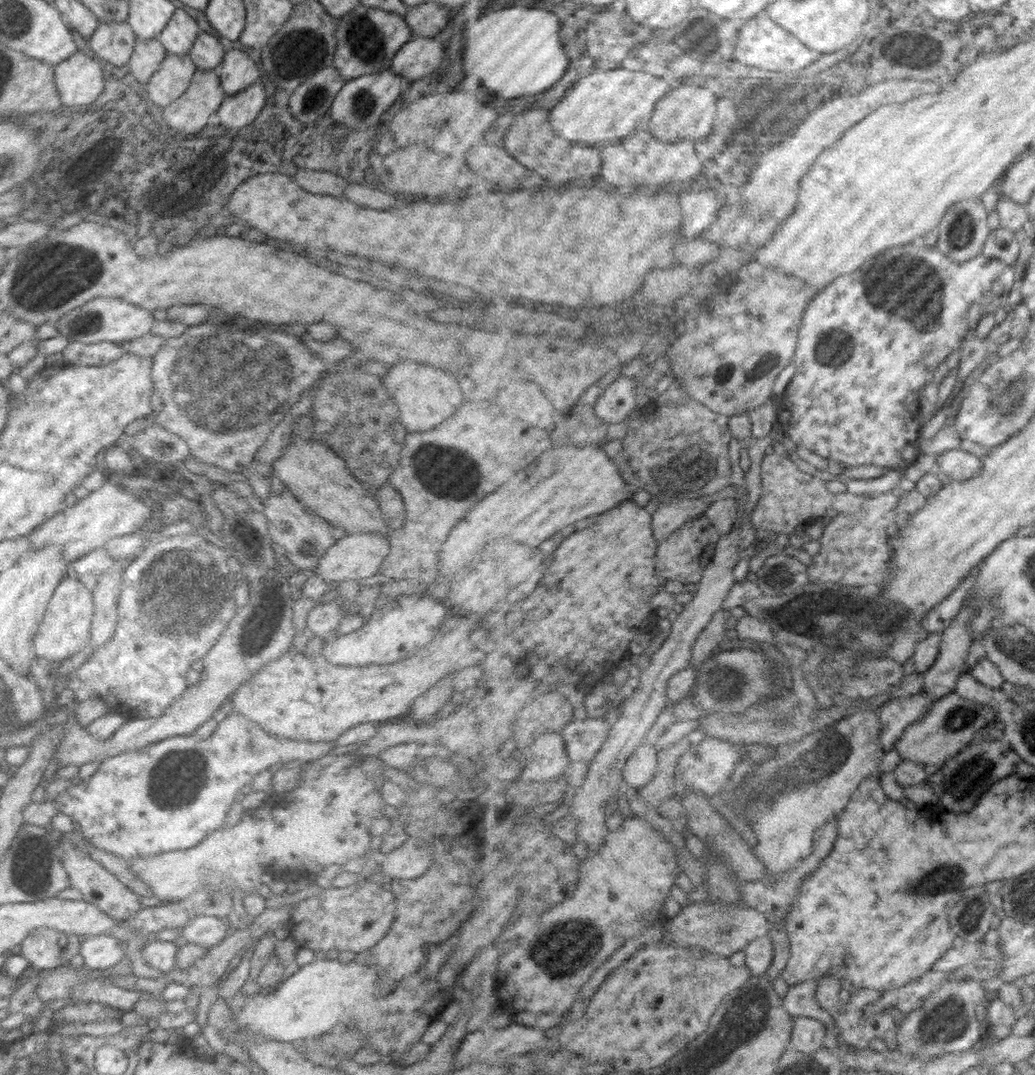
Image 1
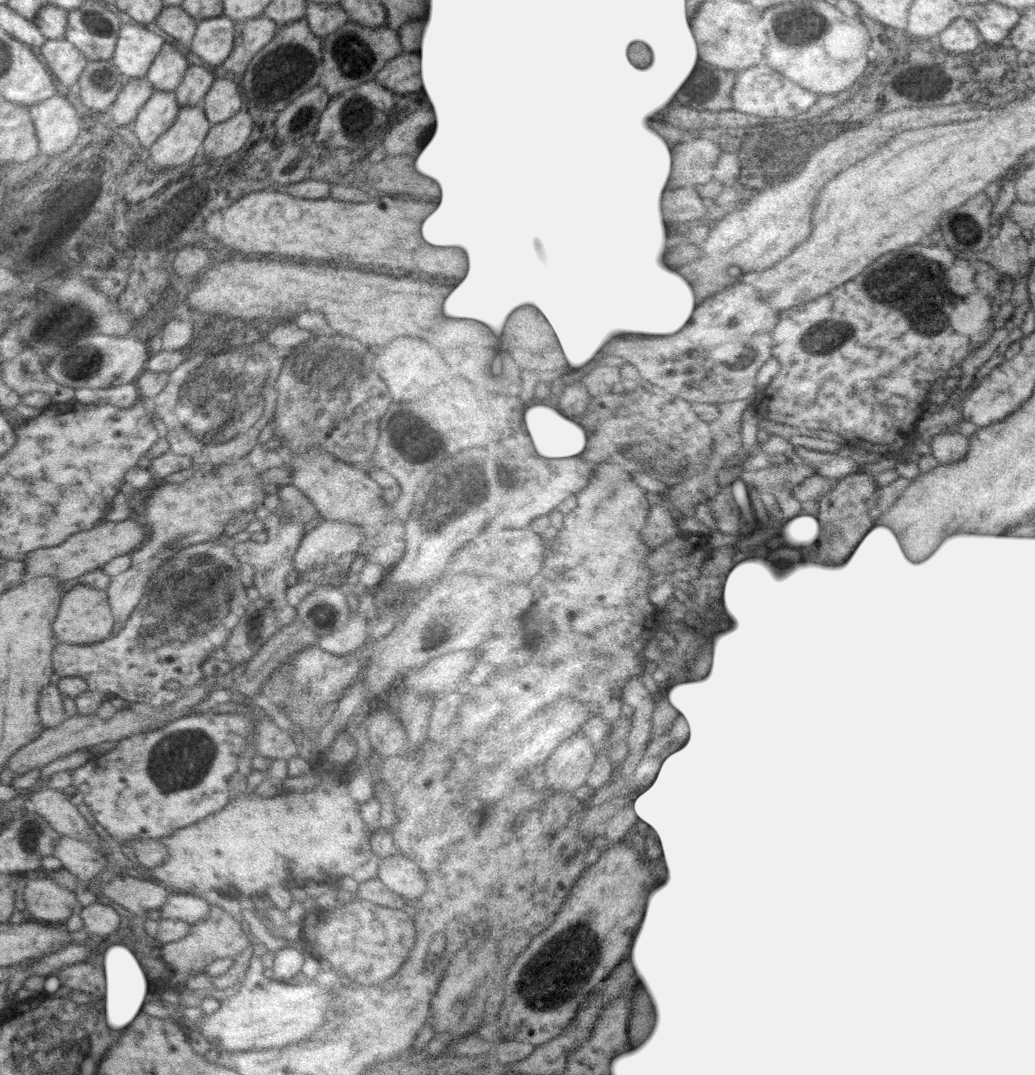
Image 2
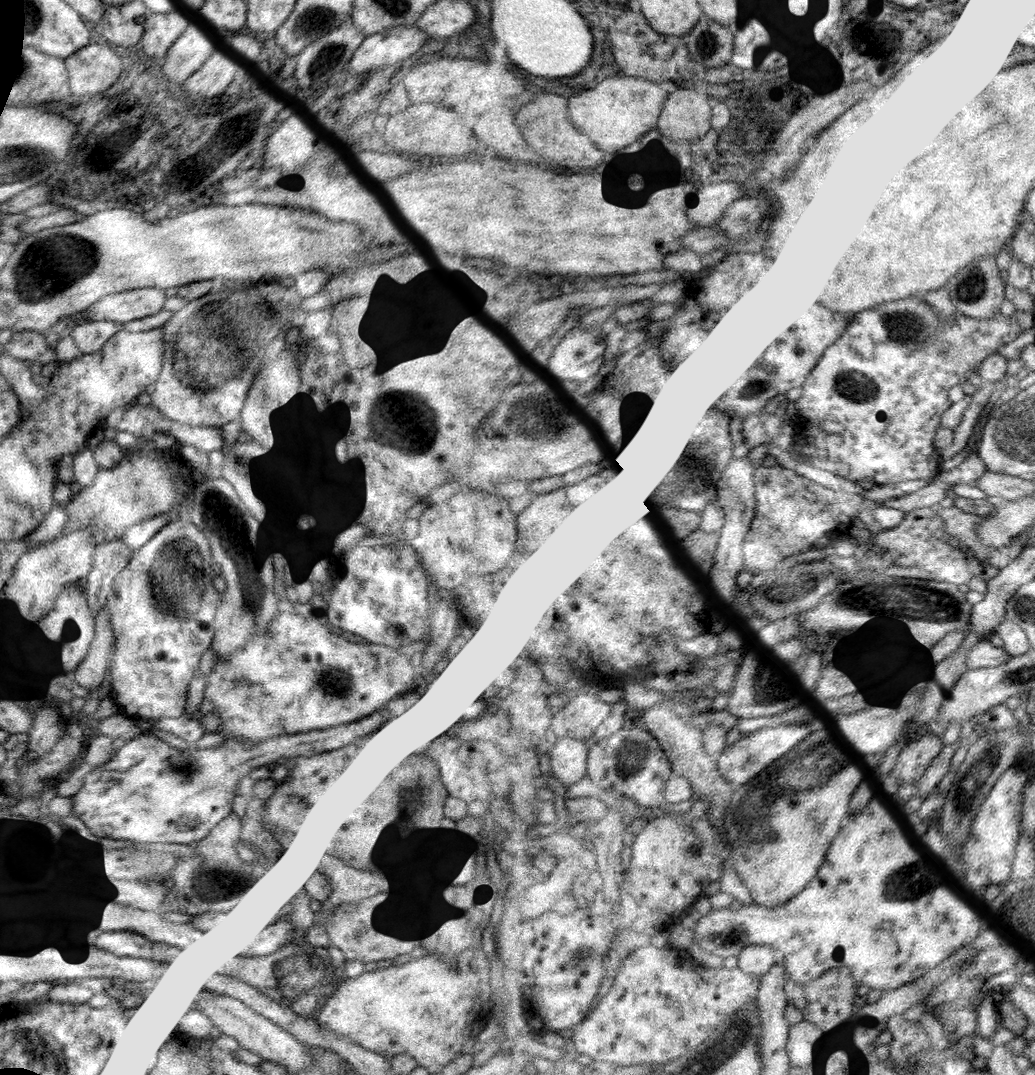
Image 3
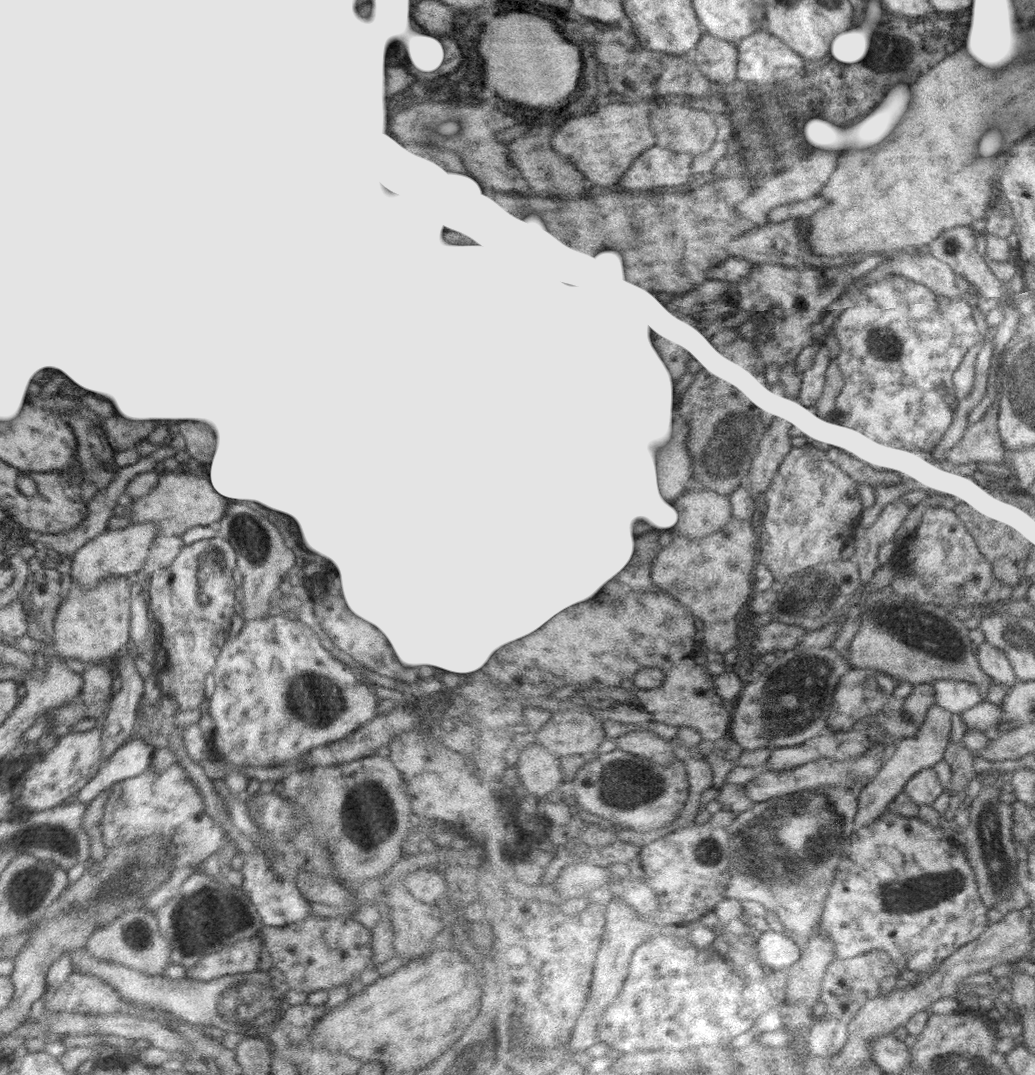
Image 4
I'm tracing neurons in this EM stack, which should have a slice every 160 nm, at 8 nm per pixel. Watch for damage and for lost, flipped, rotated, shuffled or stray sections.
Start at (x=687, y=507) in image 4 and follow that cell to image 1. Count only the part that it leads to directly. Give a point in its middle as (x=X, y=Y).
(x=673, y=513)

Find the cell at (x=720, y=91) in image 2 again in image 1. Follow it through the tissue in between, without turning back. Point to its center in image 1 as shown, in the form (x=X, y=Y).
(x=708, y=37)

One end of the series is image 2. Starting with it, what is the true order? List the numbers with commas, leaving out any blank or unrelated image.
2, 1, 3, 4

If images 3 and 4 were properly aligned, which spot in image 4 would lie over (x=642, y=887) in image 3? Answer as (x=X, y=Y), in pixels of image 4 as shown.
(x=648, y=891)

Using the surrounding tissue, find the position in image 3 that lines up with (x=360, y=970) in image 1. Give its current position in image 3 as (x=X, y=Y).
(x=403, y=982)

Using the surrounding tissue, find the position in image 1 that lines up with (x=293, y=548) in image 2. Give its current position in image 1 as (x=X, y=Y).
(x=300, y=567)

